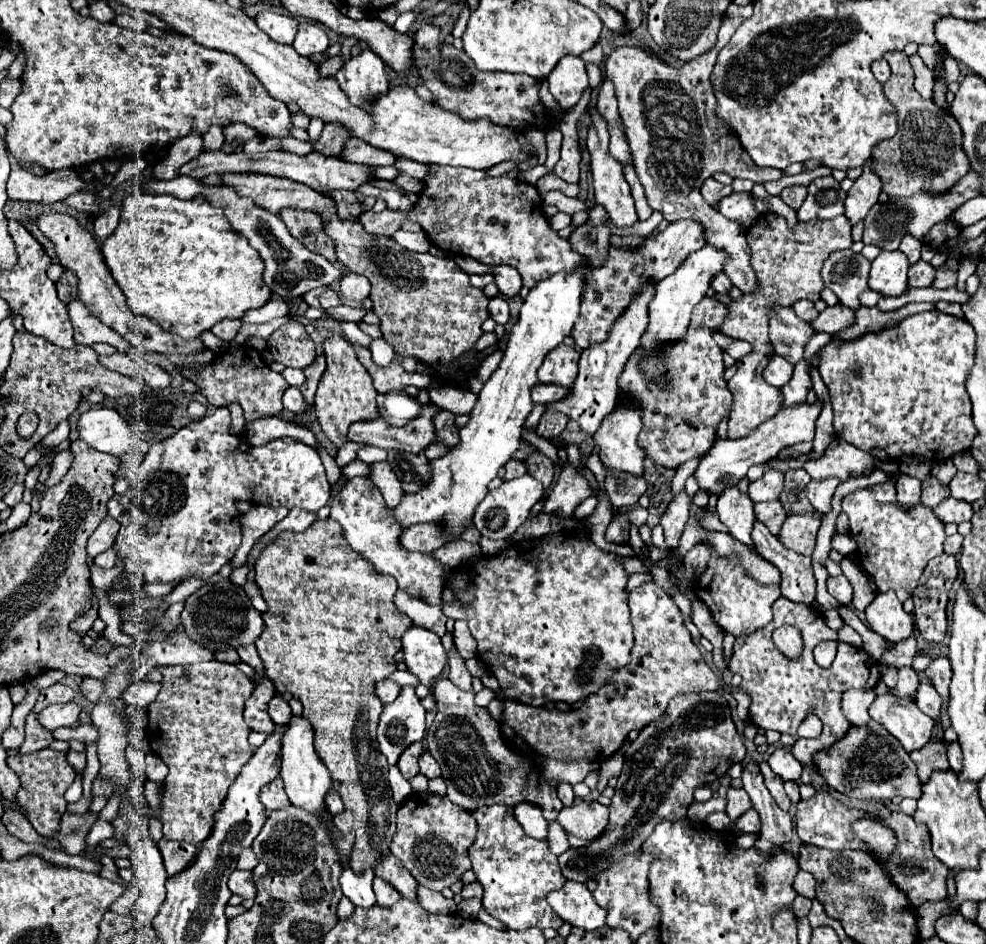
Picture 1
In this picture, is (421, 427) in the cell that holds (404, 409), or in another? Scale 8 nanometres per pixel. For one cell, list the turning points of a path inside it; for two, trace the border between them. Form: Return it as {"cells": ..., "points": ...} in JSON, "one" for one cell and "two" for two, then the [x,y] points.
{"cells":"two","points":[[378,418],[384,419],[393,427],[404,427],[407,423],[413,422],[413,419],[421,415],[421,411],[434,406]]}

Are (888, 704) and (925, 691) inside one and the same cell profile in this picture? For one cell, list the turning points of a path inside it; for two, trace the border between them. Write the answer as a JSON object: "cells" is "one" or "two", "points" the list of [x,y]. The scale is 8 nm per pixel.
{"cells":"two","points":[[913,697],[915,703],[919,706],[919,709],[921,709],[921,711],[923,711],[925,715],[929,715],[930,718],[933,718],[937,723]]}

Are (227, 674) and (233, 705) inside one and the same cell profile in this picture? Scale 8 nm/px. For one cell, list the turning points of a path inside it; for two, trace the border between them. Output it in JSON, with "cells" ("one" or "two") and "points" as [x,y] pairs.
{"cells":"one","points":[[231,689]]}

